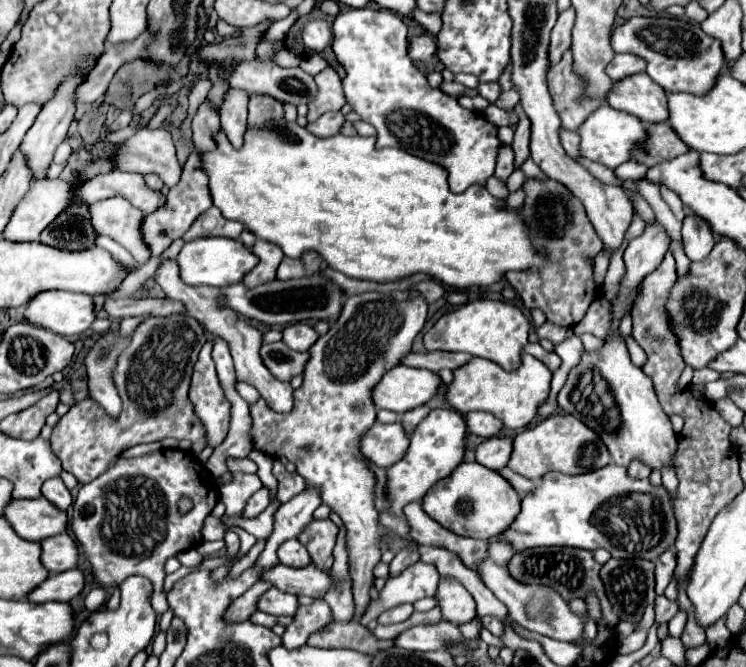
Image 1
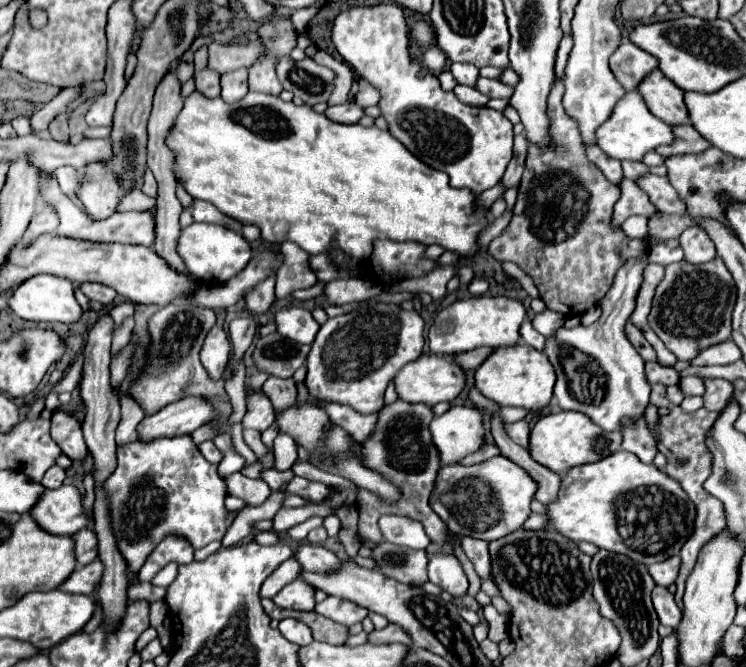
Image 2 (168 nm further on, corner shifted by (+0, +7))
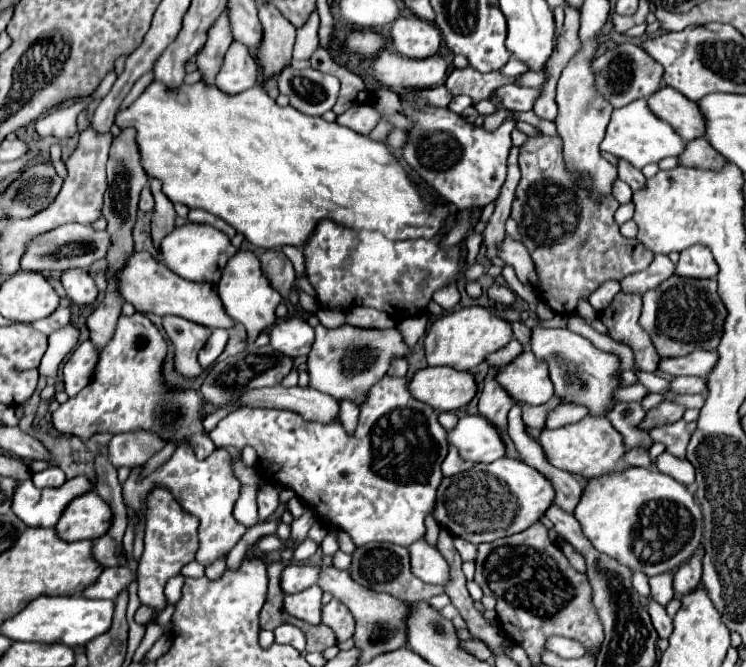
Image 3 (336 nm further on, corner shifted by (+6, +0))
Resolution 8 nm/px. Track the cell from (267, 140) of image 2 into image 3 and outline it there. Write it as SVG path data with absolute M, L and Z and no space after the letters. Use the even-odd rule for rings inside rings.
M152 81L148 85L148 89L144 89L144 93L126 109L120 109L116 113L116 125L120 129L128 129L132 127L136 131L136 143L138 143L138 151L142 157L142 167L146 169L148 177L156 177L162 183L162 193L172 201L172 203L182 203L188 209L206 209L208 213L214 213L216 217L224 219L226 223L230 223L238 233L242 233L252 245L256 247L264 247L264 249L272 249L272 247L284 247L284 245L304 245L308 241L308 237L312 235L316 223L320 219L330 219L338 225L350 227L350 229L372 229L372 231L382 231L388 239L430 239L434 237L440 227L444 225L448 207L434 207L430 209L424 199L418 195L418 187L414 187L414 183L410 181L408 173L402 169L402 165L390 155L390 151L386 149L384 143L380 141L372 141L370 137L364 137L352 129L346 129L338 123L328 123L322 117L310 117L300 113L298 109L286 105L280 107L274 99L270 99L266 95L266 91L262 87L252 87L250 91L242 91L238 95L226 95L224 91L218 91L218 87L206 87L206 83L198 81L194 85L186 85L182 83L176 89L166 87L164 83Z

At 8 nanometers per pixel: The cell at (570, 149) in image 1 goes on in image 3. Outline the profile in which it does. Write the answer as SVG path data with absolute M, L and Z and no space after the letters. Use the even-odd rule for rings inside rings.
M616 179L616 181L614 181L614 189L612 189L612 191L614 191L616 201L620 201L622 205L632 201L632 189L630 189L626 183L622 183L620 179Z

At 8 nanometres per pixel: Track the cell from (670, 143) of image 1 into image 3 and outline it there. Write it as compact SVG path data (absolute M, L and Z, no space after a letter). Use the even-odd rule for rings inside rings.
M706 137L694 139L686 145L686 151L680 155L680 163L686 167L696 167L696 169L710 169L710 171L720 171L728 159L722 157Z

